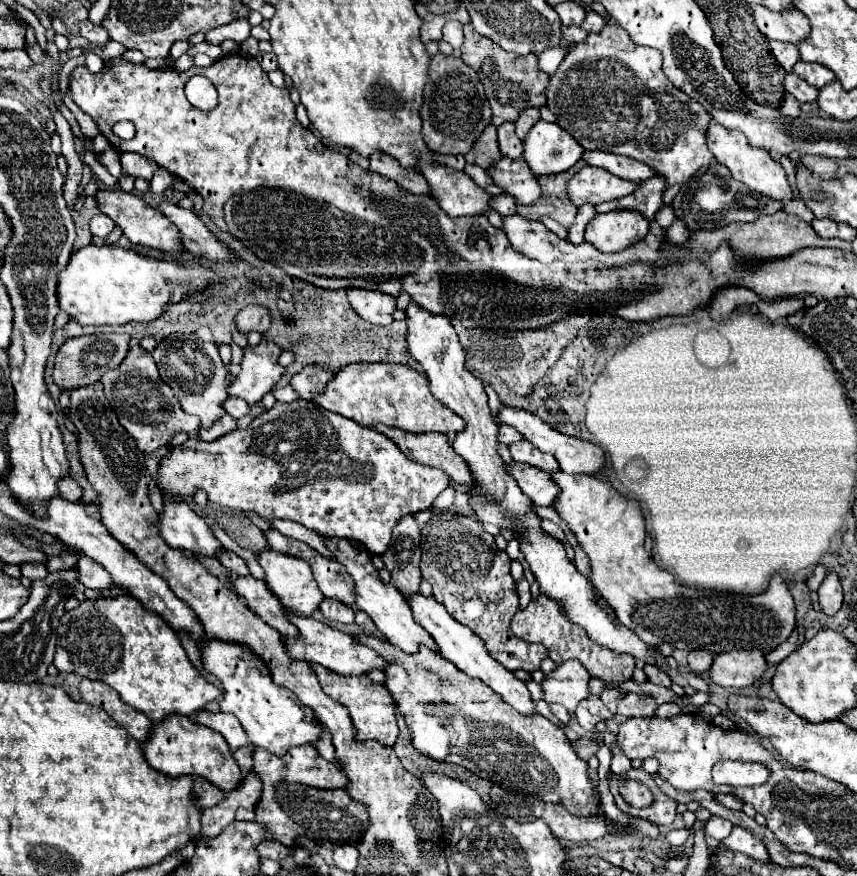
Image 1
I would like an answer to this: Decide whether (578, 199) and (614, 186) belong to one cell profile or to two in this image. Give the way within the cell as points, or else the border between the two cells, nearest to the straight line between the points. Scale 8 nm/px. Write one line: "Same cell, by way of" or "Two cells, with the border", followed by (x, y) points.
Same cell, by way of (576, 194), (603, 190)

